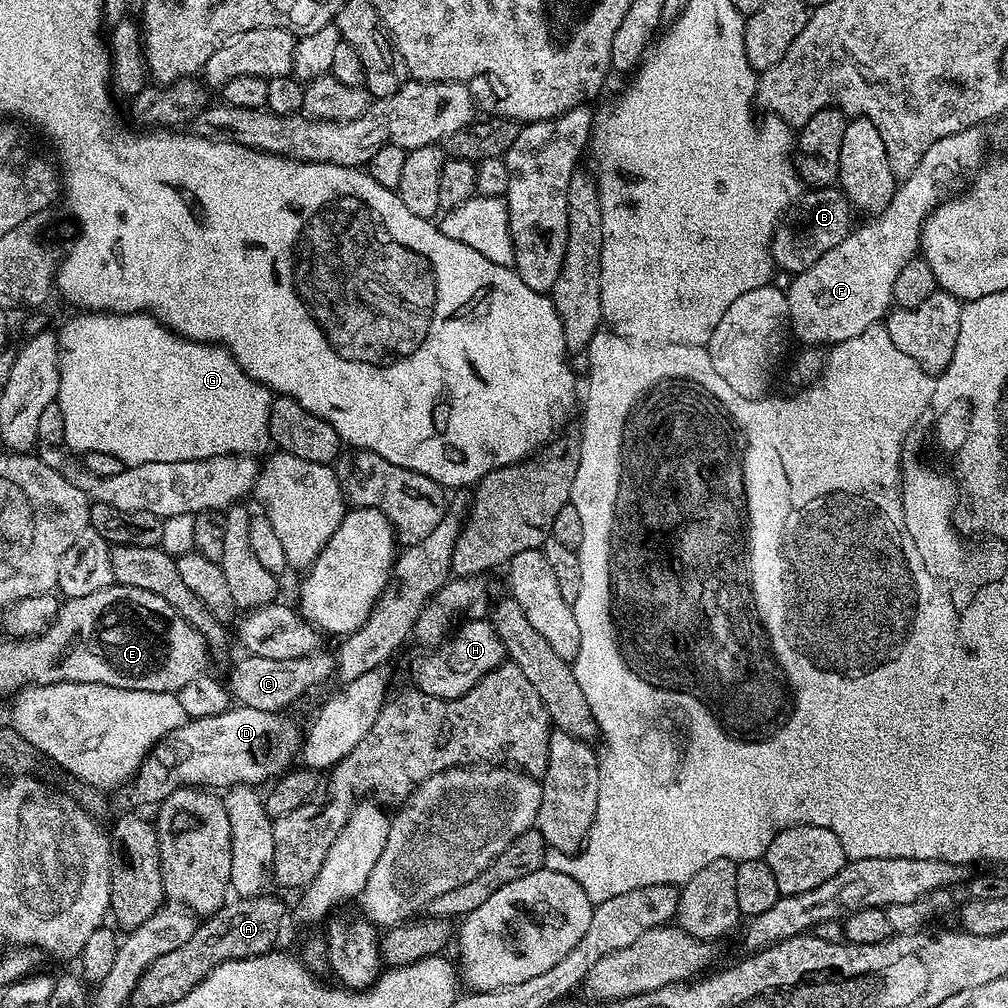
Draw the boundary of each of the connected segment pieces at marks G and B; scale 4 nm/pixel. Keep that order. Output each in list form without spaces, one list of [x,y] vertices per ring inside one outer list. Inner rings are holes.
[[[143,312],[80,314],[77,320],[72,320],[64,329],[59,329],[58,343],[60,345],[60,389],[56,395],[56,403],[62,410],[62,423],[66,425],[64,444],[69,449],[72,447],[79,454],[92,451],[112,454],[126,466],[146,462],[190,462],[215,456],[246,456],[269,451],[270,406],[274,393],[272,389],[247,376],[242,366],[238,366],[235,358],[219,344],[199,344],[196,340],[187,340],[185,336],[176,335],[175,332],[164,327],[159,320]]]
[[[839,187],[816,188],[808,193],[801,195],[798,201],[800,221],[777,227],[776,235],[772,238],[772,262],[781,272],[795,274],[814,266],[814,262],[818,262],[826,250],[834,250],[834,246],[838,246],[838,242],[845,240],[848,233],[853,231],[854,209]]]

